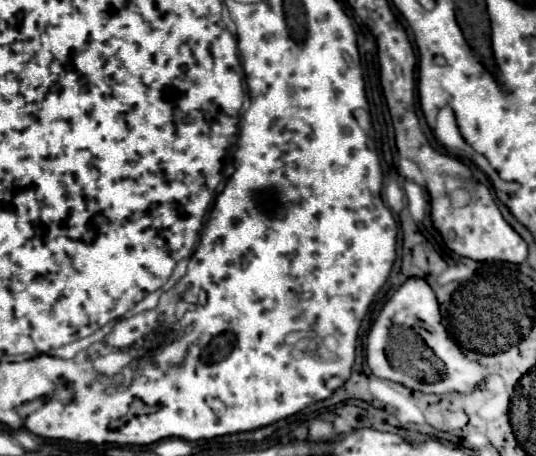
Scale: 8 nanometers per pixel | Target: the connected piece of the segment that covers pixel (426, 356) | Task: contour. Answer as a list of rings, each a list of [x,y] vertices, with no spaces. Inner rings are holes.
[[[409,278],[379,312],[367,336],[367,364],[377,378],[393,380],[425,394],[469,394],[487,378],[485,366],[469,360],[459,344],[447,334],[439,302],[431,286],[421,278]],[[415,378],[421,382],[415,382]]]

